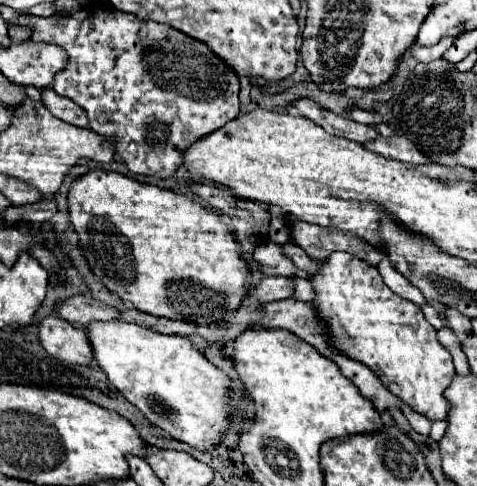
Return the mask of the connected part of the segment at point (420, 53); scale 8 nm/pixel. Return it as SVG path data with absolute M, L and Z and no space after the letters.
M444 37L440 43L436 43L434 47L420 47L420 45L412 45L410 47L410 51L412 51L412 57L416 59L416 61L420 61L420 63L428 63L428 61L434 61L434 59L438 59L438 57L442 57L442 53L452 45L452 41L454 41L456 37Z

